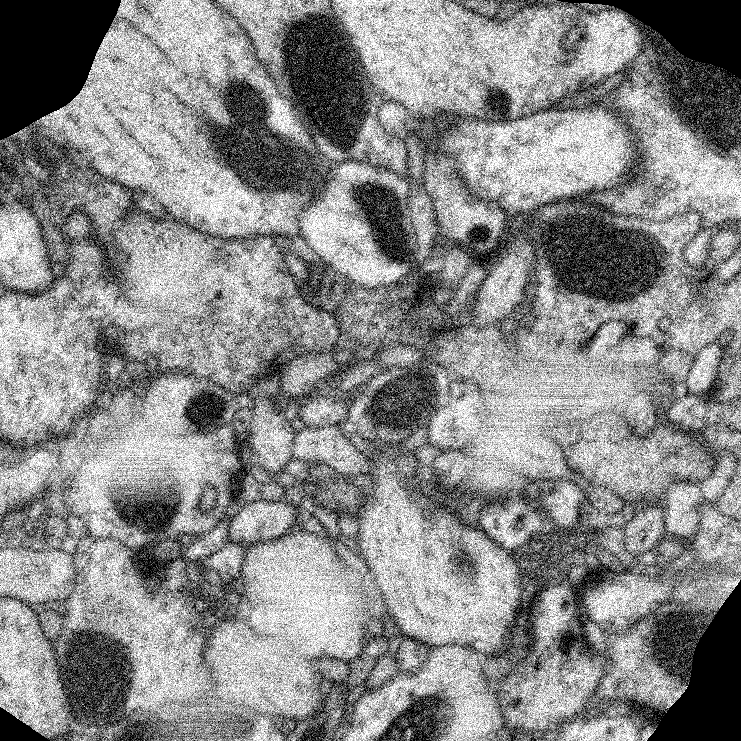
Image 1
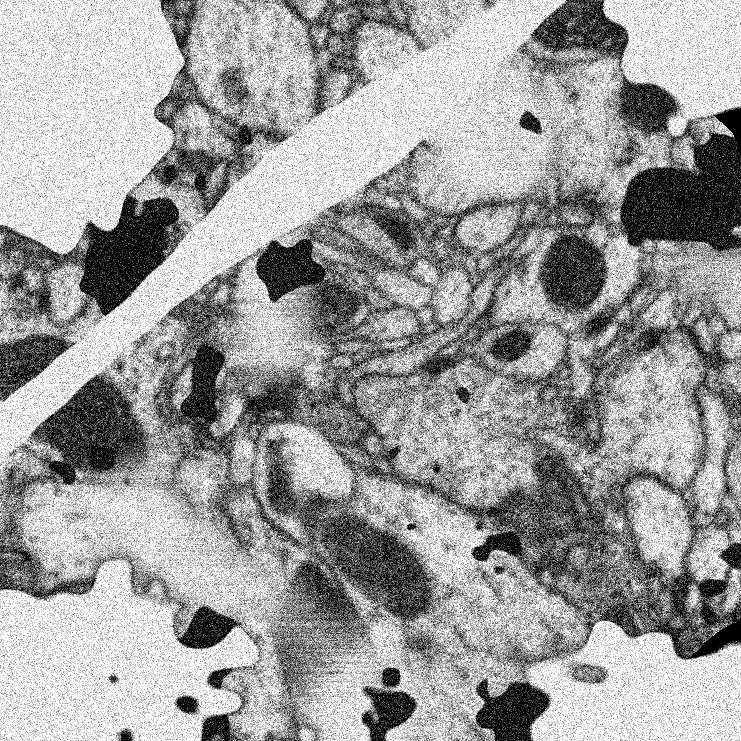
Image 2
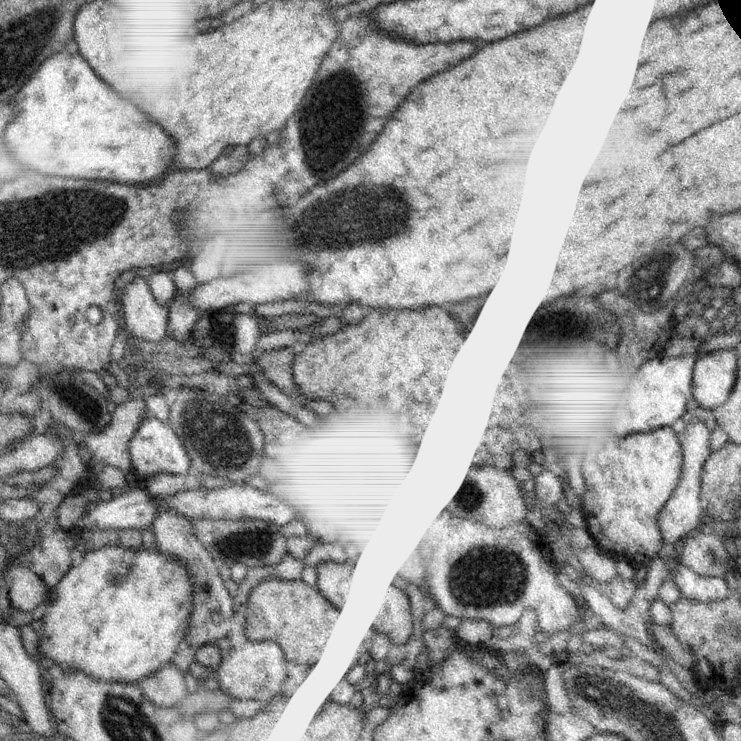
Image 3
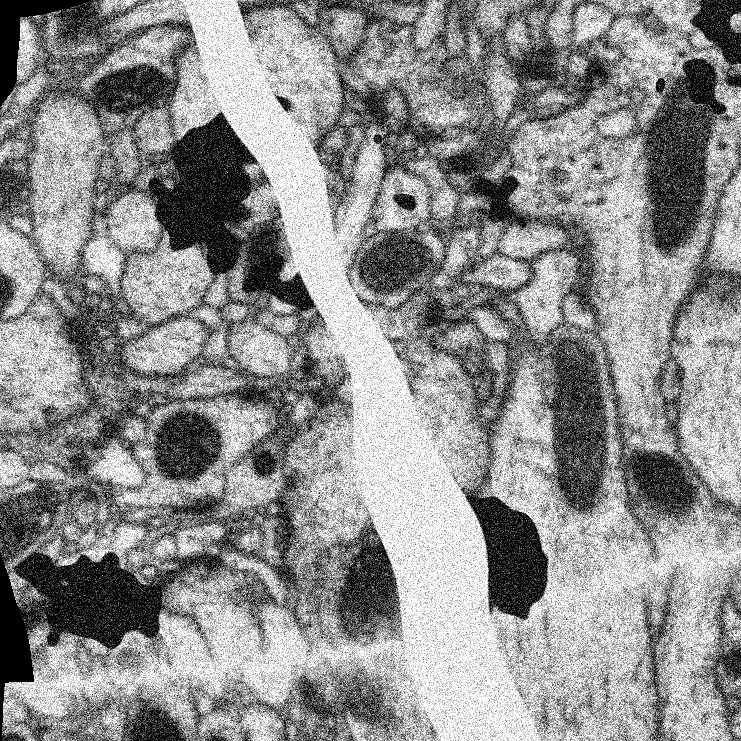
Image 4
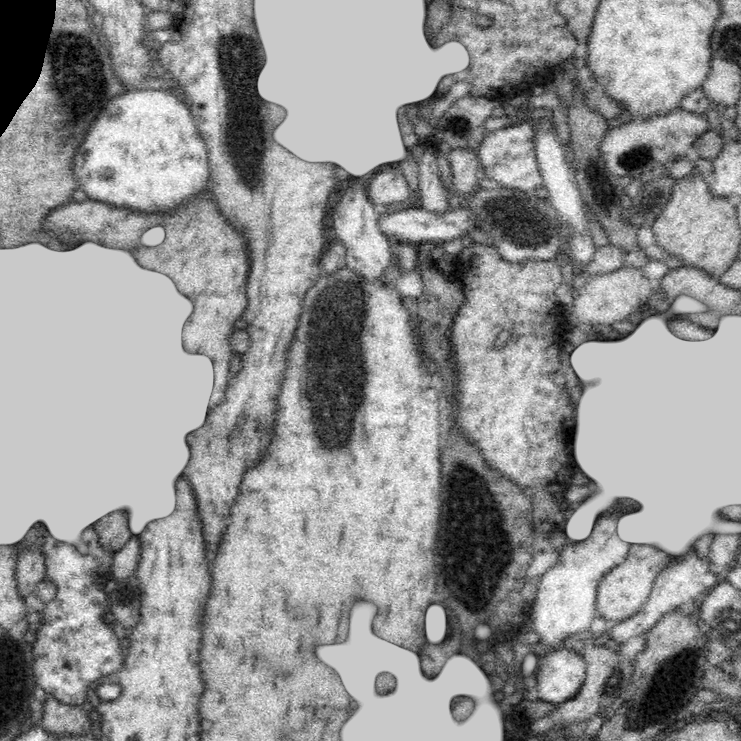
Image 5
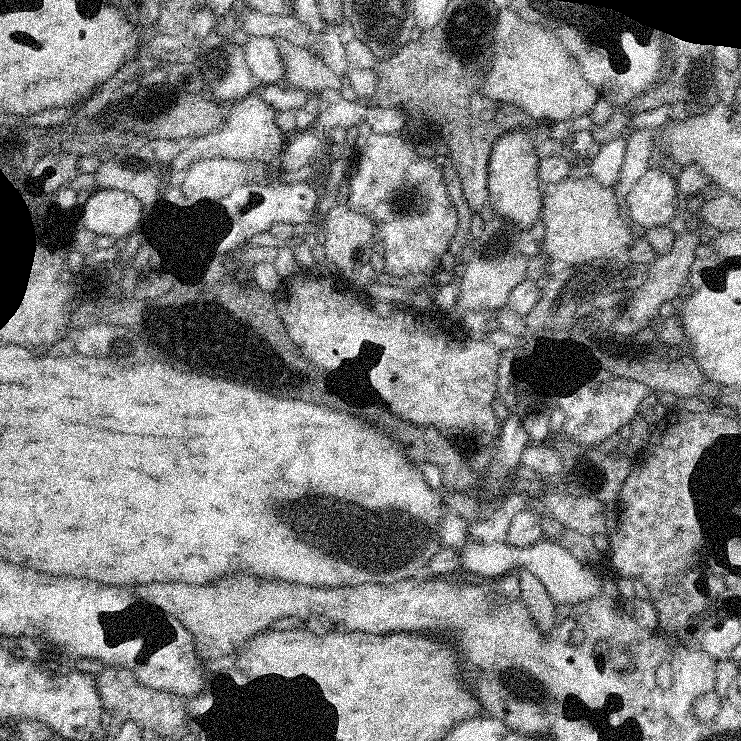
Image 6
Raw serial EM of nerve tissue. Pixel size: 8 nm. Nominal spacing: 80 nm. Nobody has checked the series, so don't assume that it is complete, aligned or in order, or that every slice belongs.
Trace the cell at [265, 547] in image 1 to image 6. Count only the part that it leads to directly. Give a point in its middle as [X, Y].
[582, 220]

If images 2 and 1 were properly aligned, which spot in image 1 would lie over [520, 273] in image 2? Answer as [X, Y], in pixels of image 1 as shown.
[209, 489]

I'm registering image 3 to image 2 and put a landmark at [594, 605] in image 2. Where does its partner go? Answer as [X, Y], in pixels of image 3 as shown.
[625, 290]

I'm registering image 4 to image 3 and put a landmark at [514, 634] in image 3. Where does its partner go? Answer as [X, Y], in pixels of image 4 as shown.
[117, 454]

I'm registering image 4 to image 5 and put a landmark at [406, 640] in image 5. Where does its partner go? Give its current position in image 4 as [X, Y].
[396, 710]

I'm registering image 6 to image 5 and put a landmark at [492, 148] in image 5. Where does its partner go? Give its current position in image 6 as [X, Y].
[587, 446]

